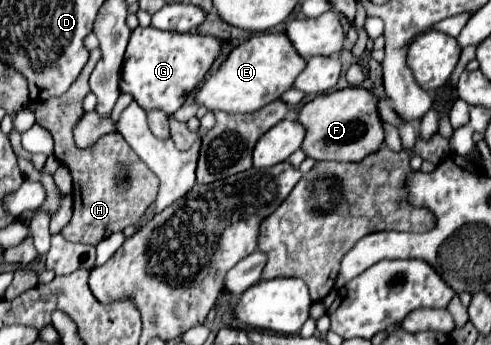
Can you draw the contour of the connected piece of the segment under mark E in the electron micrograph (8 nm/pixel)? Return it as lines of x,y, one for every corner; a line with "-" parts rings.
264,33
252,35
238,47
230,51
224,63
202,83
202,87
194,93
194,103
198,107
206,107
208,111
226,111
226,113
252,113
264,107
270,101
280,99
284,91
288,91
296,79
296,75
304,69
306,59
294,53
286,35
282,33

